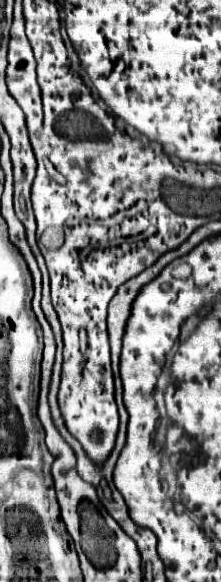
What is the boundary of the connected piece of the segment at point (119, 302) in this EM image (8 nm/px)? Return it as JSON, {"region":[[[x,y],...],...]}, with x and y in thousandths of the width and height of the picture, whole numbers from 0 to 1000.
{"region":[[[529,500],[529,507],[493,521],[493,586],[502,586],[502,617],[511,617],[511,648],[520,648],[520,682],[529,696],[548,699],[548,651],[538,651],[538,610],[548,610],[548,586],[566,576],[566,558],[593,541],[593,524],[629,500]]]}

